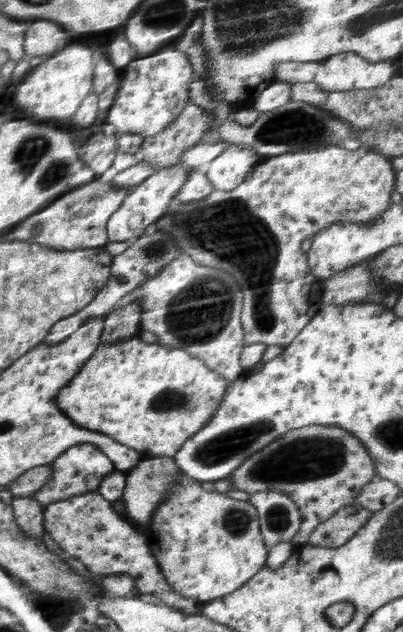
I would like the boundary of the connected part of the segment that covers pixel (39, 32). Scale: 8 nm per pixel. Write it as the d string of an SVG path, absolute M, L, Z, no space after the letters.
M40 20L30 26L26 34L25 45L26 54L30 54L30 58L54 54L60 50L60 46L62 48L66 46L66 32L50 20Z

